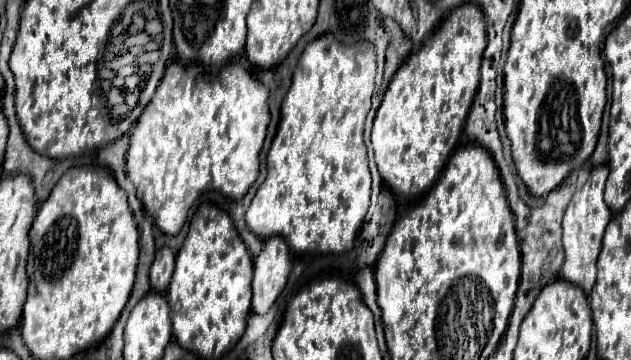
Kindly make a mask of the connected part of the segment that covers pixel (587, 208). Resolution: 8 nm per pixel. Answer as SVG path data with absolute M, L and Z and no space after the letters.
M599 164L591 170L589 180L585 182L585 186L573 194L565 216L563 216L563 248L565 248L565 262L563 262L563 278L577 284L579 288L585 290L585 294L591 292L593 284L595 284L595 276L597 276L597 256L601 250L601 238L605 232L605 226L611 218L611 210L607 208L605 200L603 200L603 188L605 188L605 180L609 176L609 166L607 164Z

